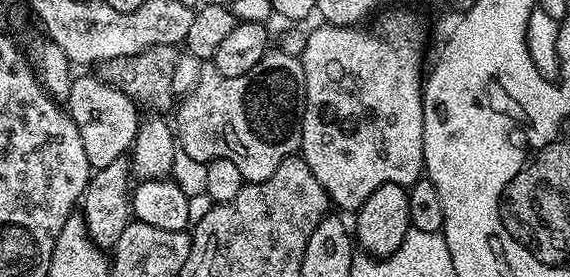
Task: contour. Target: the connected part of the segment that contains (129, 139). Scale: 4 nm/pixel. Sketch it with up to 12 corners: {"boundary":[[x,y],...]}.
{"boundary":[[76,76],[65,102],[92,170],[135,144],[136,104]]}

